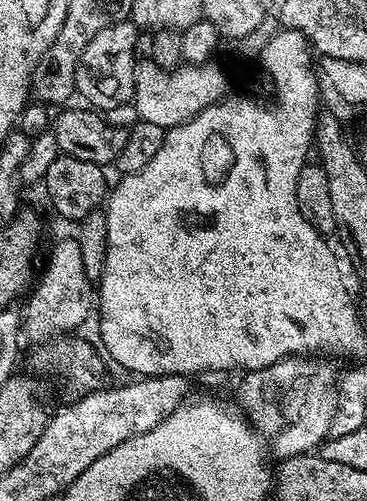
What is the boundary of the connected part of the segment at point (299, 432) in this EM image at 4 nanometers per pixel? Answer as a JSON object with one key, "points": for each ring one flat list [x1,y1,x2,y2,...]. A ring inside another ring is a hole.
{"points":[[290,355,285,357,281,361,277,361,273,365,268,367,262,367,256,371,246,372,242,377,243,380,239,383,239,403,238,406,242,408,247,417,247,422,263,436,264,440,269,444,269,451,272,456,276,455,276,460,282,461,285,459,292,459,298,455,305,455,314,452,316,448,320,446,328,438,329,425,333,421,333,413,339,407,340,392,335,391,335,367,331,363,326,363,326,358,323,357,312,357,309,355]]}

